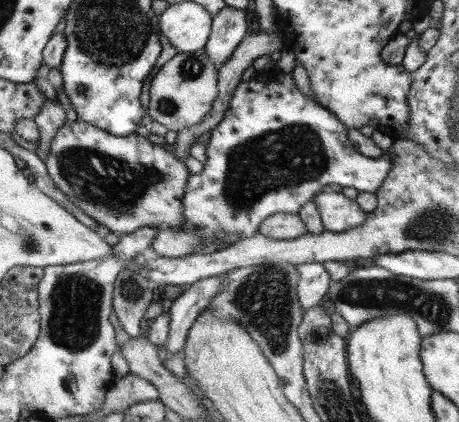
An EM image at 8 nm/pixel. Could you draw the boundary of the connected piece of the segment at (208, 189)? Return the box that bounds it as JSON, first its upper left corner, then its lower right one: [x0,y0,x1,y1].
[177,67,391,253]

